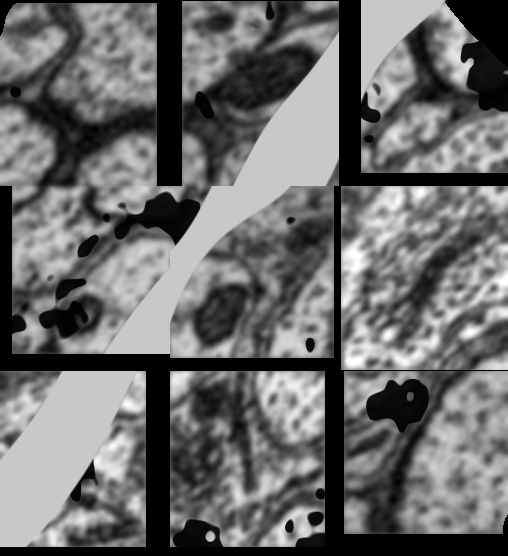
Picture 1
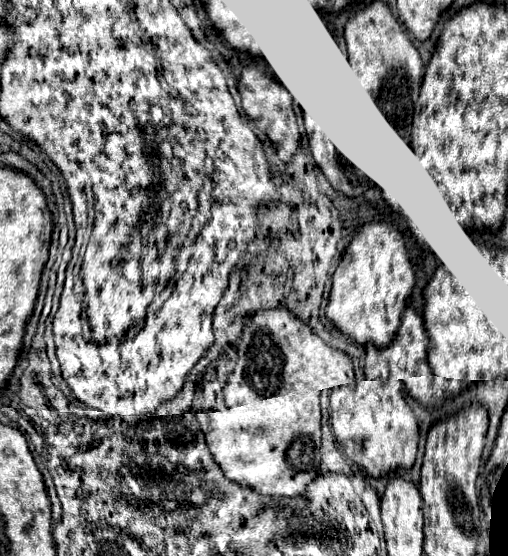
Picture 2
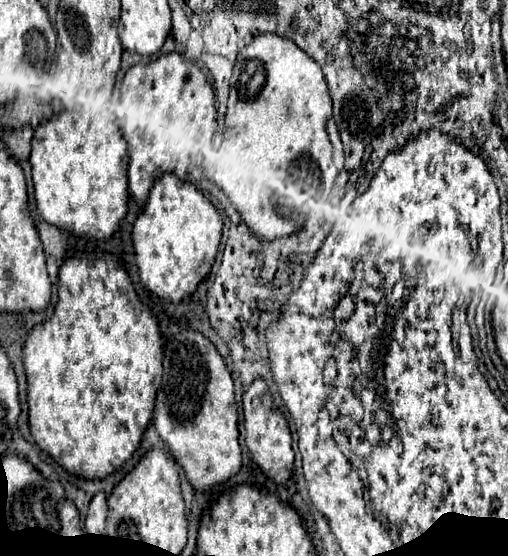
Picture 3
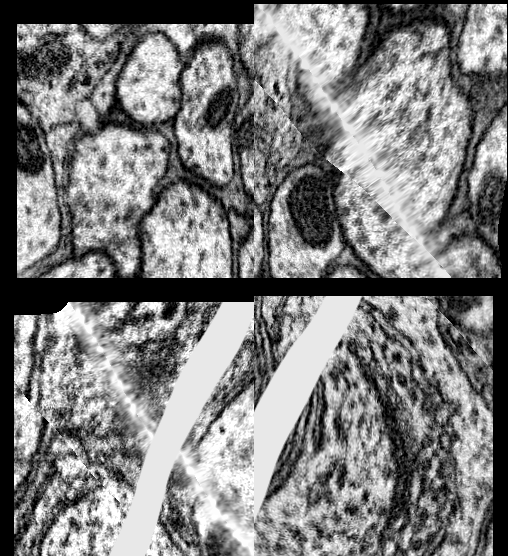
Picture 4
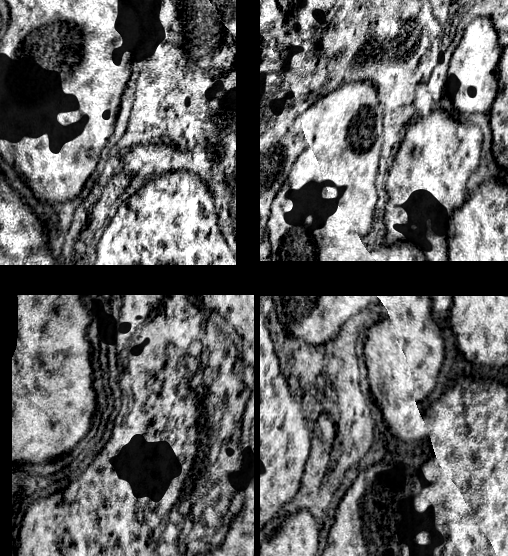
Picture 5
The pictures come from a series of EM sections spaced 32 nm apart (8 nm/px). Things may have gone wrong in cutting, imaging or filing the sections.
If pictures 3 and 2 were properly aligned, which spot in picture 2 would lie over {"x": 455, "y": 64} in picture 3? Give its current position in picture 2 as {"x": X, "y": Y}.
{"x": 90, "y": 480}

